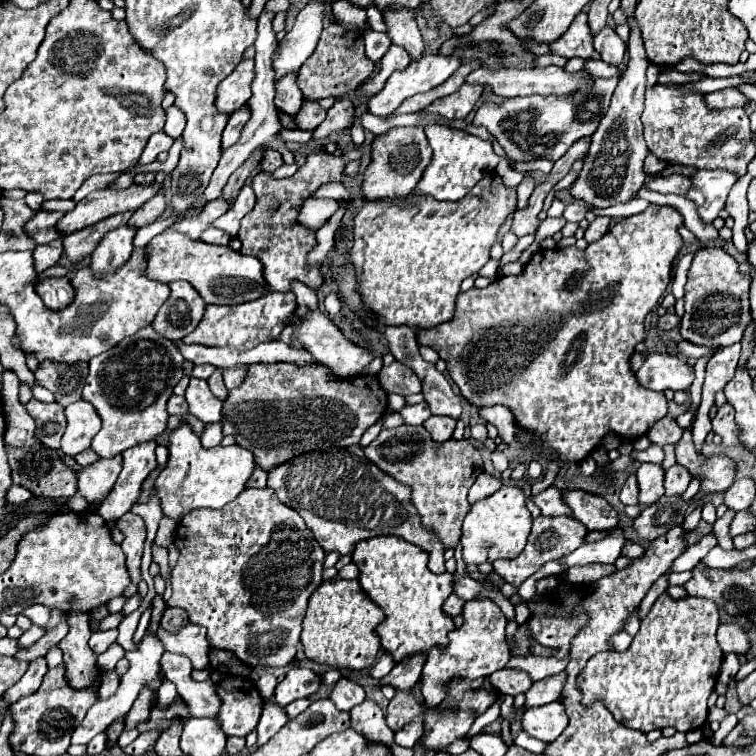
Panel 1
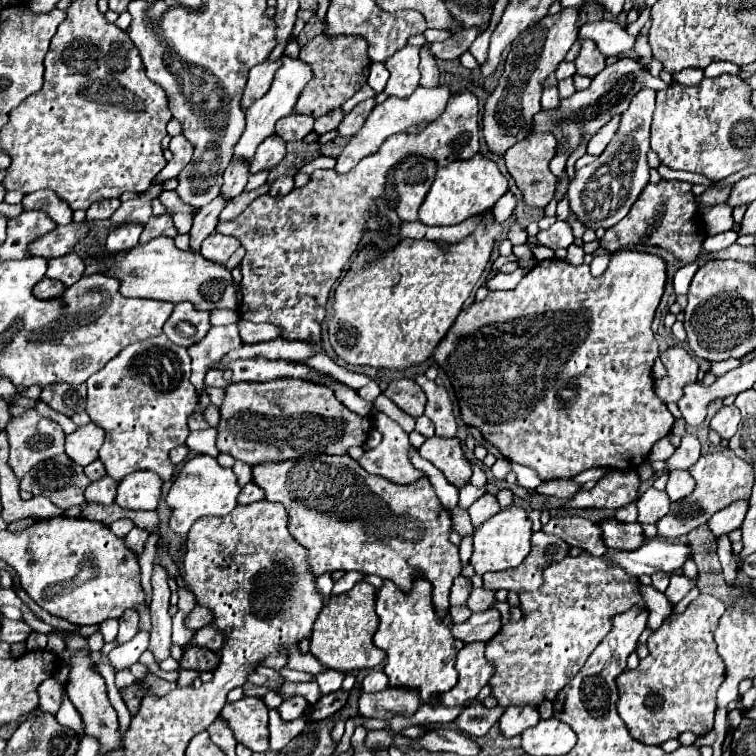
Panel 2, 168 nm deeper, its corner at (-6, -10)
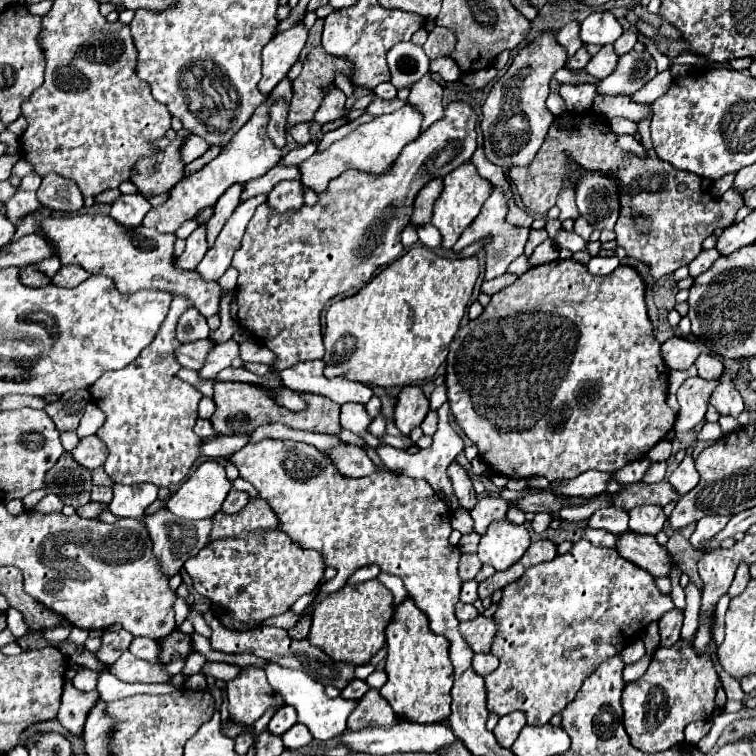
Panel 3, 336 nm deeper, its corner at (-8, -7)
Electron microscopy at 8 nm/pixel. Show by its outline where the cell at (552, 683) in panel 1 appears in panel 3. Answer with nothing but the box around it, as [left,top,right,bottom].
[494,712,526,748]

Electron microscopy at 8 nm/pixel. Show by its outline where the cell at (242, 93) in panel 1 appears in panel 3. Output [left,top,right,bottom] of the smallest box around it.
[260,20,308,94]

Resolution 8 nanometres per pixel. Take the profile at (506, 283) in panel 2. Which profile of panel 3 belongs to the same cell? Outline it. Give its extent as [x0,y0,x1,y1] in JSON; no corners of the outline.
[480,274,516,296]

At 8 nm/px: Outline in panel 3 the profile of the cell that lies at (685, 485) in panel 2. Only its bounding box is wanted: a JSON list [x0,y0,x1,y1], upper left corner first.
[668,456,700,494]

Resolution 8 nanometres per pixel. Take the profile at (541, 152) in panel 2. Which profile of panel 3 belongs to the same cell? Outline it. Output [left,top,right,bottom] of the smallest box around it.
[508,110,744,280]

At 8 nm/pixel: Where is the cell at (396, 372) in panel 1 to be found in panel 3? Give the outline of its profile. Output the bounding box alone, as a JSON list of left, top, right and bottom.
[394,386,428,436]

